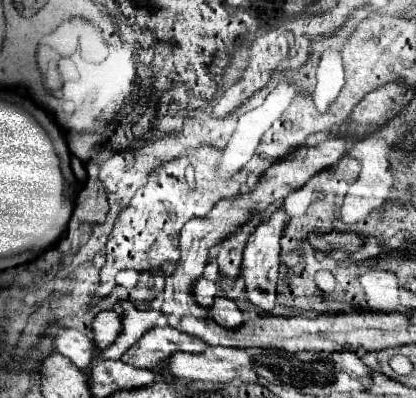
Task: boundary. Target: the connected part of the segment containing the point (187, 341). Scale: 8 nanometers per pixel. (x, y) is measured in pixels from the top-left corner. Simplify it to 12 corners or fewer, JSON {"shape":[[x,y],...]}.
{"shape":[[173,327],[149,329],[123,353],[123,363],[163,377],[159,363],[203,353],[207,343]]}

